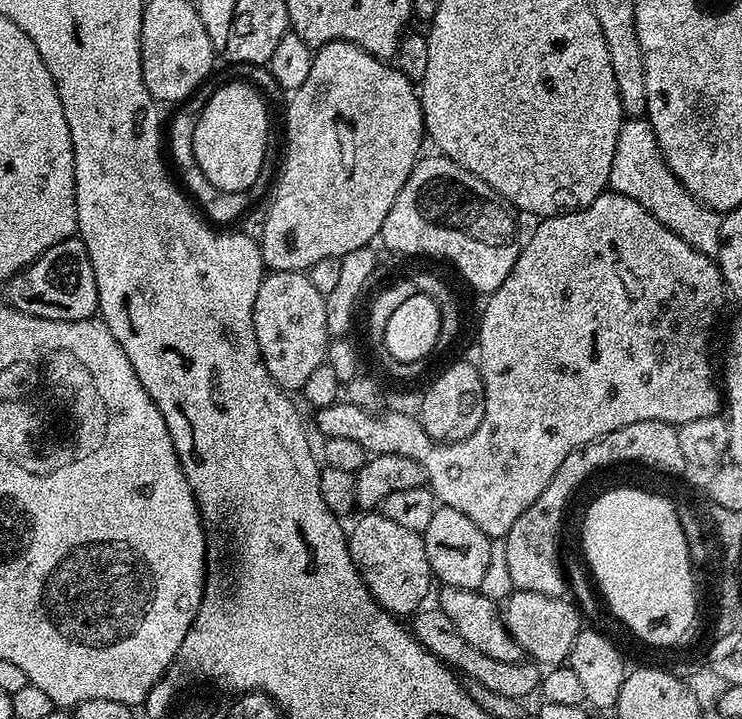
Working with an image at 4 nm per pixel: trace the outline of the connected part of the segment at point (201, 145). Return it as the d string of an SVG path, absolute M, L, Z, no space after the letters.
M236 80L214 89L200 117L197 120L195 117L190 135L196 165L214 186L218 186L218 190L252 190L268 156L268 108L250 85Z

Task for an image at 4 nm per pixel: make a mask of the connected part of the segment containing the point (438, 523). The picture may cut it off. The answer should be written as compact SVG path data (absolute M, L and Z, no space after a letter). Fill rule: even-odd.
M437 507L430 526L426 526L422 535L430 570L441 585L449 588L479 589L489 565L492 540L482 534L482 530L478 530L478 526L474 526L474 522L466 518L466 514L458 514L458 510L453 508Z

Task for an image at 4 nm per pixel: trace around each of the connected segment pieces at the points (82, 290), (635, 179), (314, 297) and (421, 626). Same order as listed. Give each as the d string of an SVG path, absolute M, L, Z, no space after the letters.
M79 238L51 244L37 260L13 274L3 288L8 307L43 320L92 320L100 306L94 266L90 266L90 254Z
M631 117L620 125L608 183L611 191L626 194L639 205L646 207L663 225L674 230L700 253L715 257L720 248L721 215L698 203L678 182L665 162L661 148L657 146L653 127L646 118Z
M273 272L265 275L258 286L258 298L254 298L254 334L258 338L258 350L266 370L274 378L278 387L285 390L303 390L306 378L328 358L330 337L326 326L326 302L324 295L314 290L314 282L304 272Z
M428 606L415 613L410 620L410 631L414 639L428 652L433 652L437 658L448 665L449 668L460 673L463 677L470 676L479 687L496 696L505 696L507 700L523 701L523 696L535 693L540 687L541 669L532 662L497 662L482 654L475 646L470 646L458 630L454 630L454 622L446 618L444 611L439 606Z

